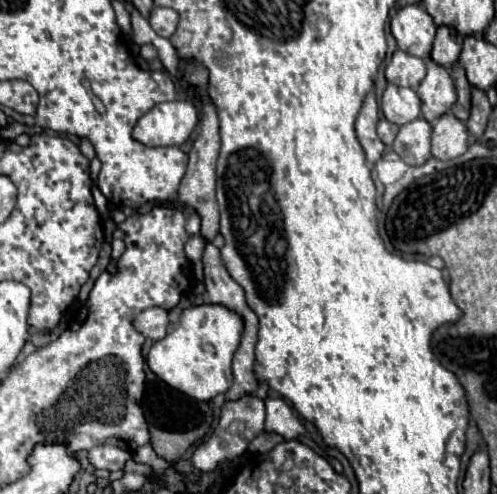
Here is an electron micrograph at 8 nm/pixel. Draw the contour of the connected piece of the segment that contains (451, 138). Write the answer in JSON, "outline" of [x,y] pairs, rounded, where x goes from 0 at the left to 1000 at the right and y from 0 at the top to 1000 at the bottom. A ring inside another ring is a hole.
{"outline":[[[899,227],[871,255],[867,312],[879,324],[911,324],[940,308],[944,287],[948,279],[936,251],[928,251],[907,227]]]}

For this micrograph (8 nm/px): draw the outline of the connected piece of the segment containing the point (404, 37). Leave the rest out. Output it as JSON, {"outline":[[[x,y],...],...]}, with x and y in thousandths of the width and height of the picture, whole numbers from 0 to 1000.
{"outline":[[[815,12],[787,40],[787,69],[799,81],[803,101],[859,117],[875,81],[875,49],[871,36],[847,12]]]}

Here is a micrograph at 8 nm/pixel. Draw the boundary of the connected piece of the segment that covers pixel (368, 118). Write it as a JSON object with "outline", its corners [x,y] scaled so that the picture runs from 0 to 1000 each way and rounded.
{"outline":[[[742,186],[730,215],[726,215],[726,223],[722,223],[718,247],[714,247],[714,267],[718,267],[722,291],[734,304],[734,316],[738,316],[742,332],[755,332],[767,320],[771,304],[775,304],[775,296],[767,291],[767,283],[755,267],[759,247],[763,247],[759,198],[755,198],[755,186]]]}

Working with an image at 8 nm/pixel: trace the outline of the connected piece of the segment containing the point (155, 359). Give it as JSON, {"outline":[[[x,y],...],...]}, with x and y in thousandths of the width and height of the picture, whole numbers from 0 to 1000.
{"outline":[[[445,615],[380,619],[364,632],[356,664],[304,700],[296,737],[304,753],[344,785],[392,810],[425,810],[429,802],[457,794],[469,773],[465,729],[481,704],[489,656],[489,640],[477,640],[477,632]]]}

